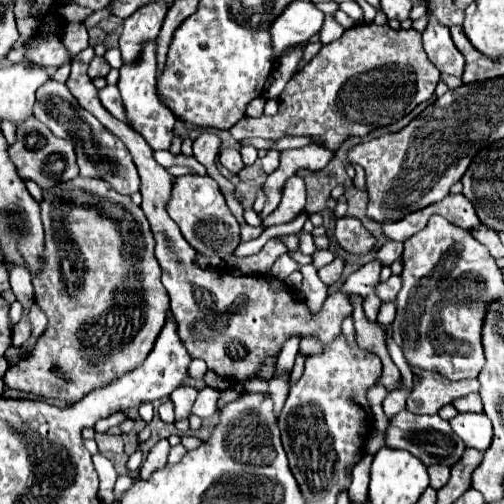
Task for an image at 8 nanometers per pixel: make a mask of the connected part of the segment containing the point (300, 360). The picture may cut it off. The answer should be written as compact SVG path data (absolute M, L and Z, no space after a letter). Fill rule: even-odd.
M301 353L297 354L295 365L293 367L293 371L291 372L290 379L289 379L289 388L291 388L302 376L304 371L304 363L305 358Z

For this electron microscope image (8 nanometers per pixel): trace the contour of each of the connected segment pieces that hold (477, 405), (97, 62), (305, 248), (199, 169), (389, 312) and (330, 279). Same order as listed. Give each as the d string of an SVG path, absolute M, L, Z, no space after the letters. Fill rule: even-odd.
M477 393L467 395L467 397L459 397L459 399L453 401L453 405L455 405L455 409L461 411L461 413L463 413L463 411L483 411L481 399L479 399Z
M93 57L93 61L91 61L91 65L89 65L89 77L91 79L95 79L95 77L105 77L107 73L109 73L109 69L111 69L111 65L103 59L103 57Z
M301 230L297 233L297 236L299 238L299 250L303 254L313 255L313 253L317 250L317 247L314 244L312 234Z
M155 151L153 157L155 157L155 161L157 161L159 165L163 165L163 167L167 167L167 169L174 165L182 165L194 169L201 176L207 175L206 168L200 164L194 156L187 157L182 153L173 155L171 151Z
M387 301L387 303L381 305L381 311L377 315L377 321L381 325L391 325L393 319L395 319L395 303L393 301Z
M337 255L333 263L329 263L329 265L323 267L323 269L319 269L319 277L321 277L321 281L323 281L325 285L333 285L333 283L337 283L337 281L341 279L343 269L345 269L345 259L343 259L341 255Z

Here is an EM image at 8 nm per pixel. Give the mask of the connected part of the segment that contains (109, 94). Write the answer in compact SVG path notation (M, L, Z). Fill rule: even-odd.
M105 85L103 89L99 89L99 99L101 99L101 105L117 119L125 121L125 113L123 113L123 103L121 103L121 97L119 97L119 89L113 85Z

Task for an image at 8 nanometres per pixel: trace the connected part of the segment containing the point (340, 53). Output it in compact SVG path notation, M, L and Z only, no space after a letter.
M359 25L351 27L343 33L341 39L323 45L321 51L301 69L297 71L283 93L279 95L279 113L275 117L243 117L239 123L231 127L231 135L237 141L247 137L267 137L279 139L285 135L311 135L319 143L331 143L331 151L337 151L339 143L349 135L365 137L369 131L391 125L415 109L419 103L427 101L435 93L435 85L439 83L439 69L427 61L427 53L421 45L421 33L415 29L393 31L389 25Z

